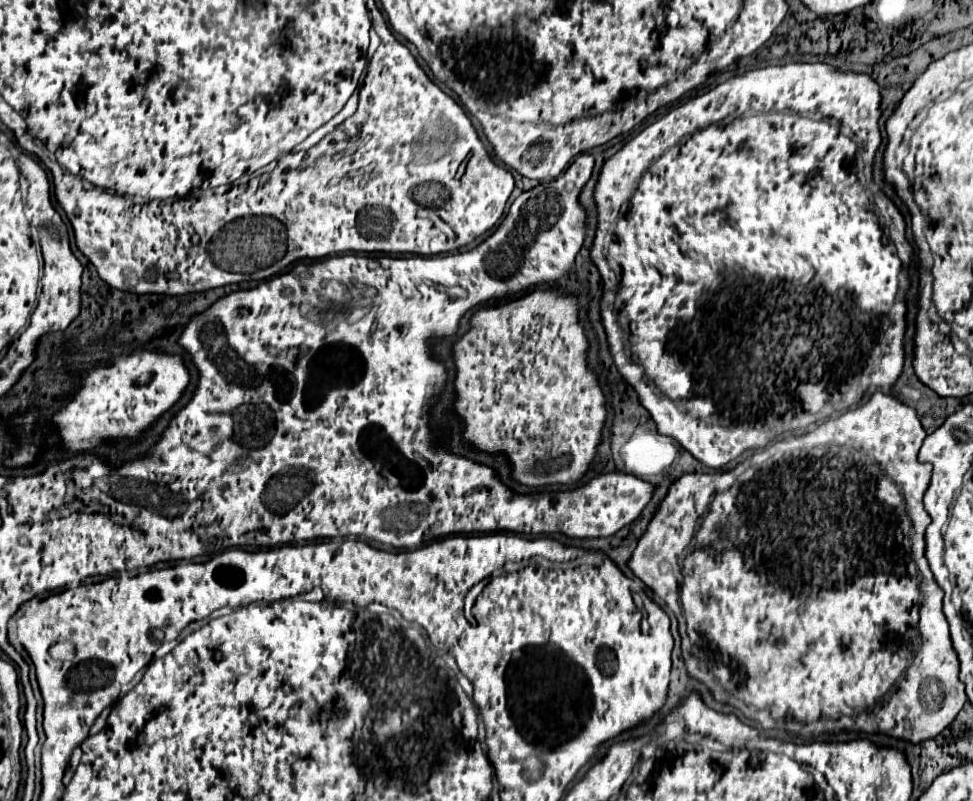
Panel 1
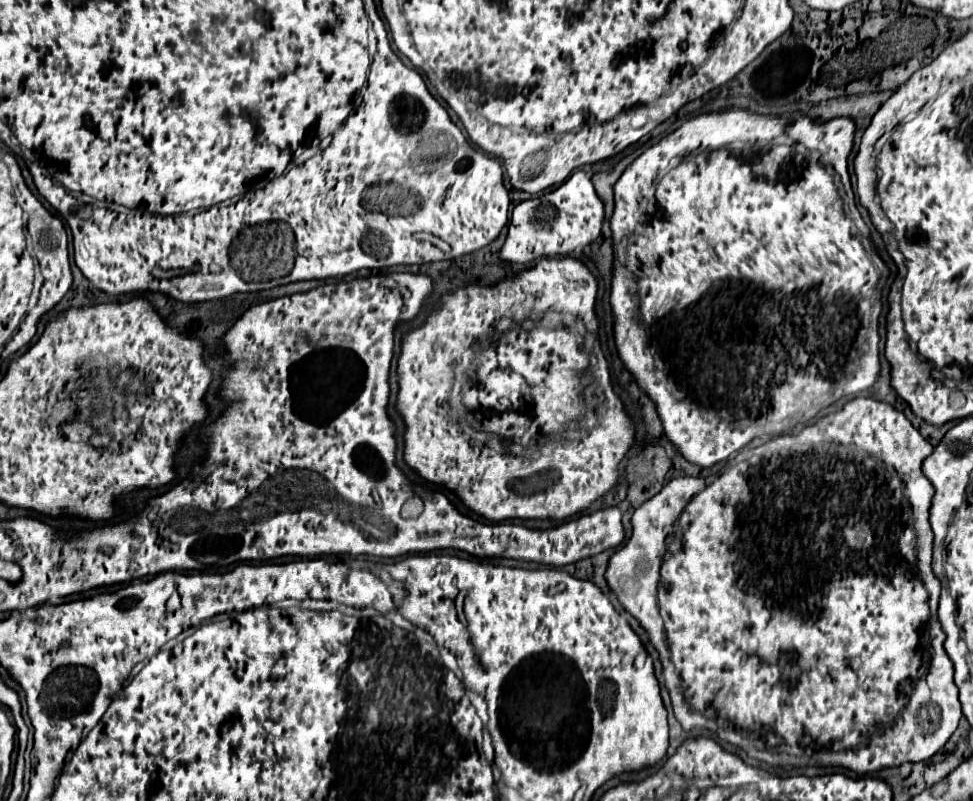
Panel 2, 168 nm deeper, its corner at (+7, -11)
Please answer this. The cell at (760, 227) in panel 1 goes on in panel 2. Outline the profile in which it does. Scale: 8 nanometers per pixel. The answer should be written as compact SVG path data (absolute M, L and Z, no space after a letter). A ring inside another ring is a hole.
M730 105L718 111L708 111L698 117L686 119L676 131L668 133L666 137L650 145L642 155L638 155L624 169L620 179L614 183L614 213L610 217L613 247L615 249L616 242L622 243L624 247L624 241L628 241L626 267L624 267L625 259L618 257L614 263L614 273L612 273L610 307L612 307L612 317L614 317L613 330L616 348L625 367L634 376L638 387L656 403L656 413L662 421L666 437L680 451L680 455L688 459L690 463L710 469L712 465L726 461L738 449L746 447L752 439L762 437L762 435L782 435L796 423L806 423L814 419L820 413L820 409L826 409L838 399L870 389L878 379L880 337L878 333L874 335L870 333L870 313L872 313L872 295L876 293L876 285L880 279L880 273L876 267L888 268L888 266L879 258L870 242L871 231L858 213L854 193L850 187L847 167L848 157L854 149L854 133L856 133L856 123L852 121L852 117L834 117L828 121L816 121L804 111L792 111L792 113L780 113L780 115L758 115L758 113L752 113L750 109ZM768 141L773 141L773 145L768 145ZM696 149L700 149L700 152L706 155L694 155ZM684 153L690 153L690 155L684 157ZM763 153L764 155L760 155ZM680 157L684 159L680 161ZM742 157L746 161L742 161ZM753 157L754 159L751 159ZM676 161L680 161L680 165L672 169ZM828 165L836 173L842 175L843 195L840 195L834 175L828 173L826 169ZM652 189L656 189L654 197L652 197ZM649 197L652 197L650 201L652 207L648 203ZM650 209L652 209L652 221L650 221ZM860 239L864 241L866 249ZM636 283L638 283L638 299L636 299ZM639 309L642 324L638 323L641 322ZM820 309L824 311L822 313L824 317L818 315ZM666 317L672 317L672 319L666 319ZM650 345L654 349L654 355L652 355ZM848 369L856 369L856 373L852 373L848 381L836 381L836 377L840 377L840 373L848 373Z

